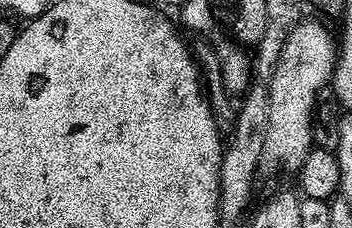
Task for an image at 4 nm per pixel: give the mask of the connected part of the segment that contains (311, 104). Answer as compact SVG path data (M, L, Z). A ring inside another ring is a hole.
M307 19L298 23L288 36L277 57L270 86L270 109L266 141L263 144L265 159L287 164L296 170L312 147L311 125L315 122L315 107L323 93L322 87L331 83L336 67L336 40L322 24Z

